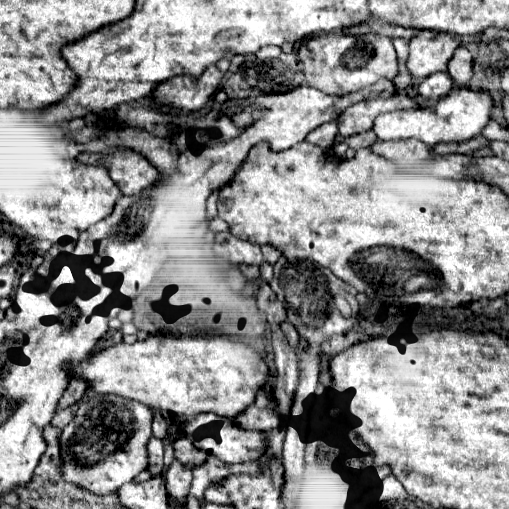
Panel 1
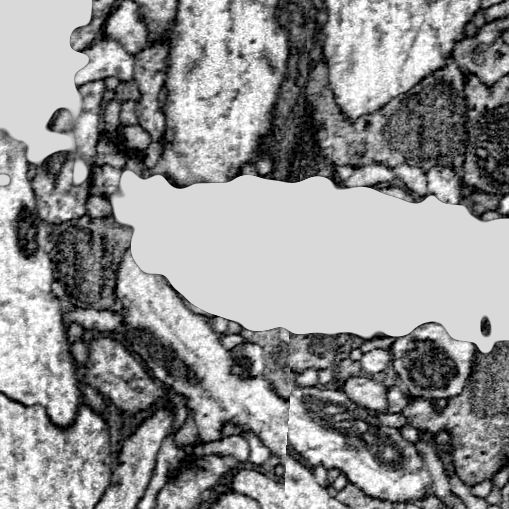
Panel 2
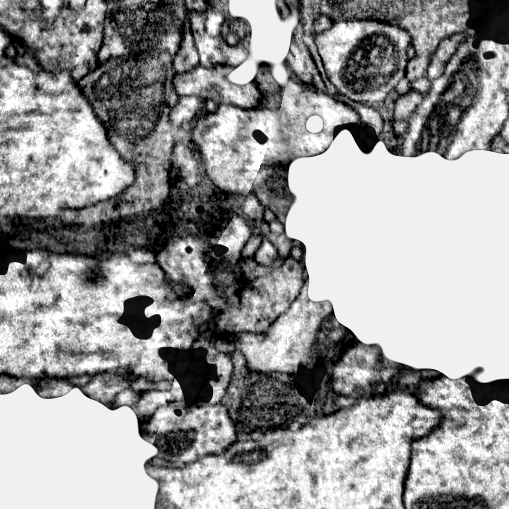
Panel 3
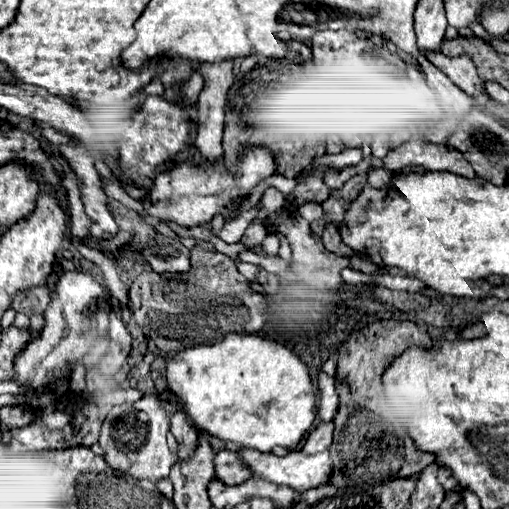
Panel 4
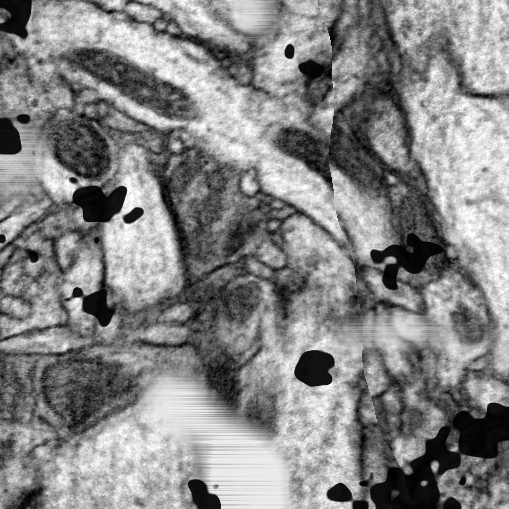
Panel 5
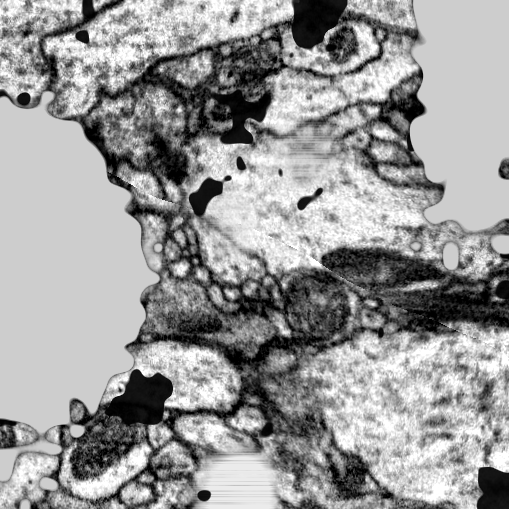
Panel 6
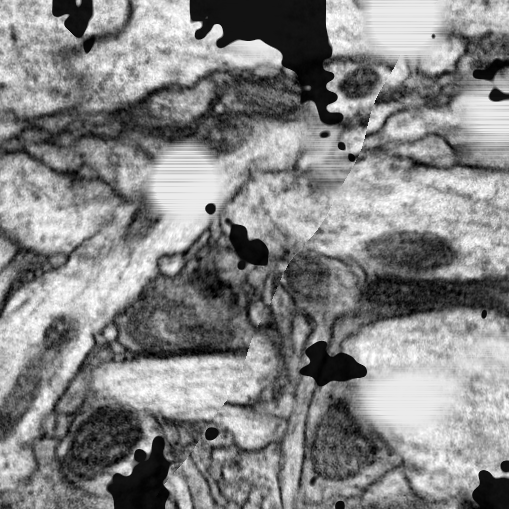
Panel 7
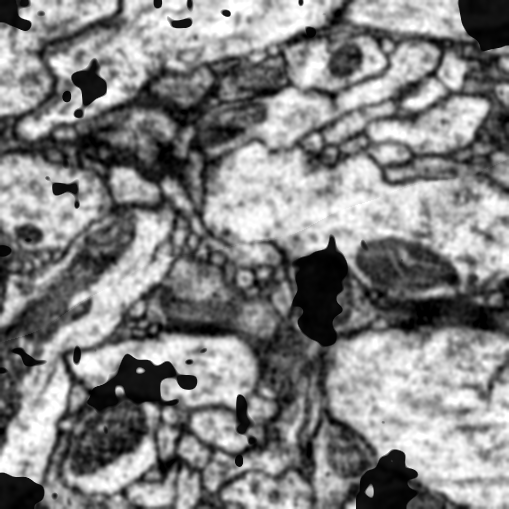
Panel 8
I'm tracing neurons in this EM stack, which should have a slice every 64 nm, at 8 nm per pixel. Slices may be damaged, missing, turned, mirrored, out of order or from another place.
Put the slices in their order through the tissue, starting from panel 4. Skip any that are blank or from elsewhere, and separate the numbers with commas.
4, 2, 3, 5, 7, 1, 8, 6

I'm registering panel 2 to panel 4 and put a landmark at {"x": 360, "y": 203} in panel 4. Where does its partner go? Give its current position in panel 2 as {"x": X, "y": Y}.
{"x": 183, "y": 171}

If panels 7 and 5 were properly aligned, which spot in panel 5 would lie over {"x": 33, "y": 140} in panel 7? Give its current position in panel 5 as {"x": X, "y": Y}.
{"x": 359, "y": 2}

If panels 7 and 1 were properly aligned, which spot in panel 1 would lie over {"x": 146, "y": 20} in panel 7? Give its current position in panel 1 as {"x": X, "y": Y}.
{"x": 154, "y": 14}

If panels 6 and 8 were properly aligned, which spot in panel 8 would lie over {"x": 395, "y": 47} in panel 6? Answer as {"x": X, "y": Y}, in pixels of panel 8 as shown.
{"x": 402, "y": 53}

